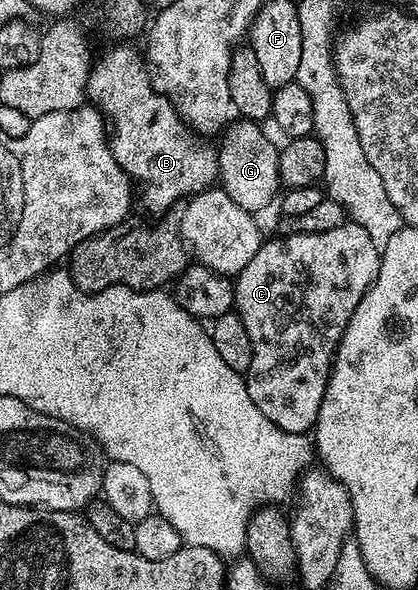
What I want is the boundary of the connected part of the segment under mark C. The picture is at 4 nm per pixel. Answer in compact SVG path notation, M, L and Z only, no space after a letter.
M351 220L345 221L344 225L338 228L330 228L330 232L314 232L313 234L288 232L285 234L285 238L276 238L273 242L265 241L261 245L260 251L254 256L254 260L250 260L250 264L246 264L246 268L242 268L242 272L235 275L236 300L234 310L235 313L239 314L242 324L246 324L246 332L250 336L252 359L250 360L246 381L252 406L258 412L262 412L262 416L266 420L278 424L278 428L295 434L308 434L315 427L318 410L322 408L322 400L328 383L328 373L332 370L332 360L336 357L336 346L340 342L340 337L344 334L350 316L354 316L354 310L358 308L362 296L376 281L376 274L380 270L381 247L376 246L374 240L370 240L370 236L366 236L366 228L356 225Z

